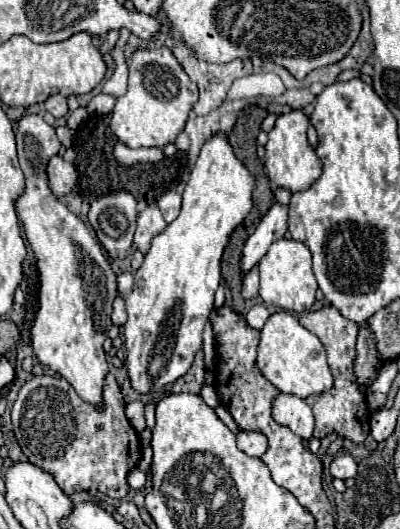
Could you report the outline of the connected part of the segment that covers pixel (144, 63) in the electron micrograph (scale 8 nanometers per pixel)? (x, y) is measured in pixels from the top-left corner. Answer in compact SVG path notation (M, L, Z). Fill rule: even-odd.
M168 46L134 52L128 68L130 68L128 92L116 100L110 130L128 148L140 146L164 148L166 144L174 142L174 138L182 132L186 118L194 102L198 100L196 84L192 84L192 80L180 68L178 60L174 58Z

